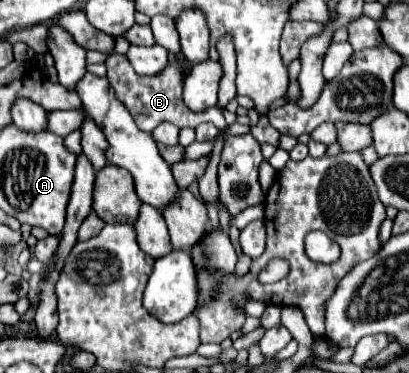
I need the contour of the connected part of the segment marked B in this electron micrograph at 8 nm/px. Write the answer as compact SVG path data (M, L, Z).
M112 53L106 61L108 67L108 81L110 87L114 89L114 95L118 95L118 101L124 103L124 107L130 111L130 115L134 115L134 121L138 123L138 129L152 133L160 123L172 123L180 129L184 127L192 127L196 129L200 123L210 121L214 123L218 129L226 127L224 115L218 107L208 107L206 111L190 111L184 101L182 101L182 79L184 79L184 67L180 65L180 61L174 61L166 67L166 71L162 71L162 75L138 75L134 73L134 69L130 67L128 59L124 55Z

